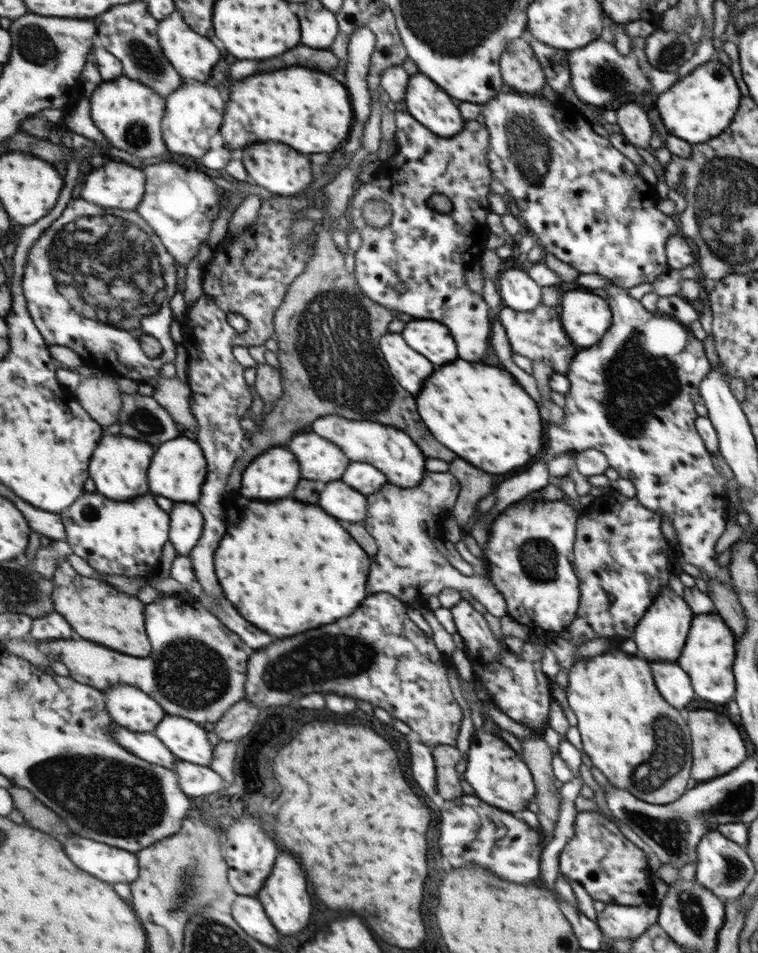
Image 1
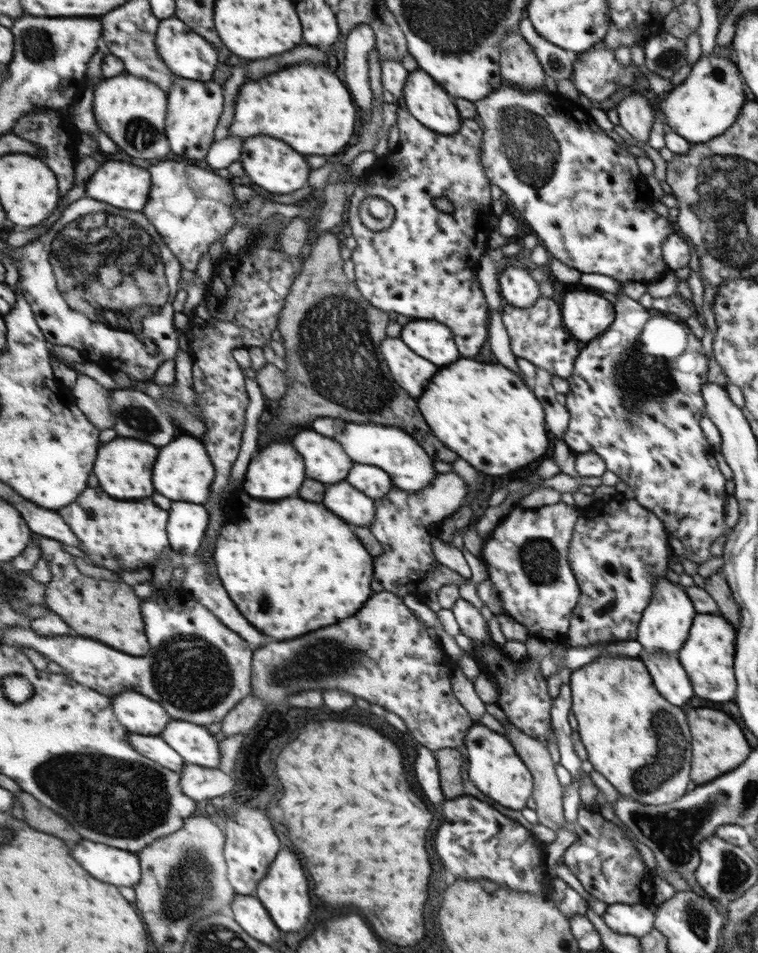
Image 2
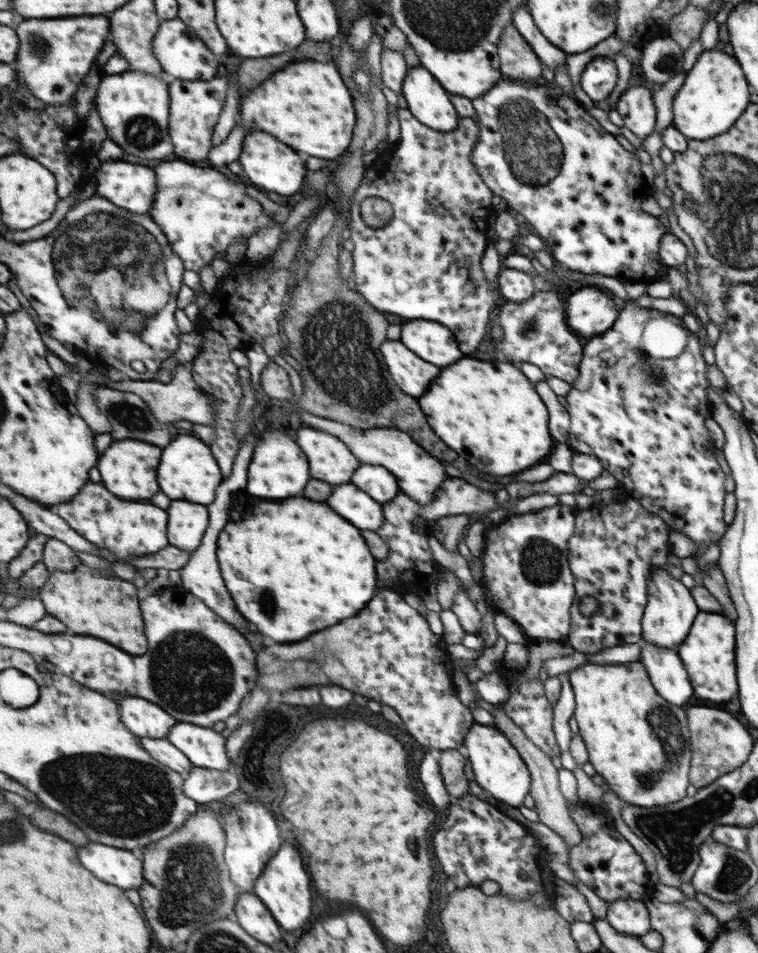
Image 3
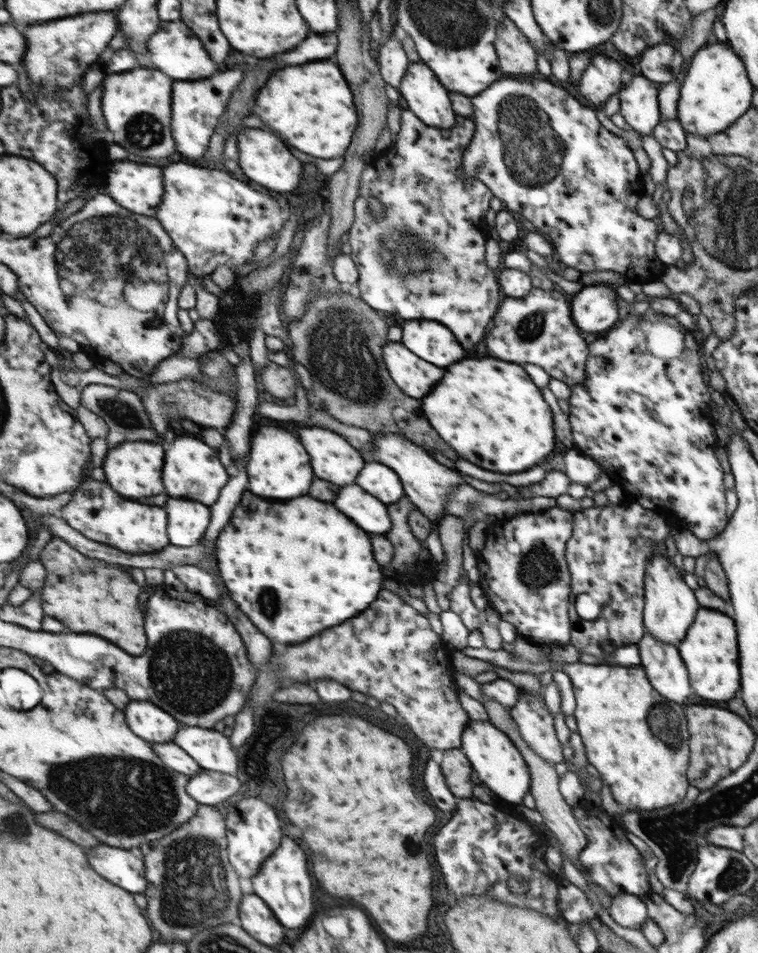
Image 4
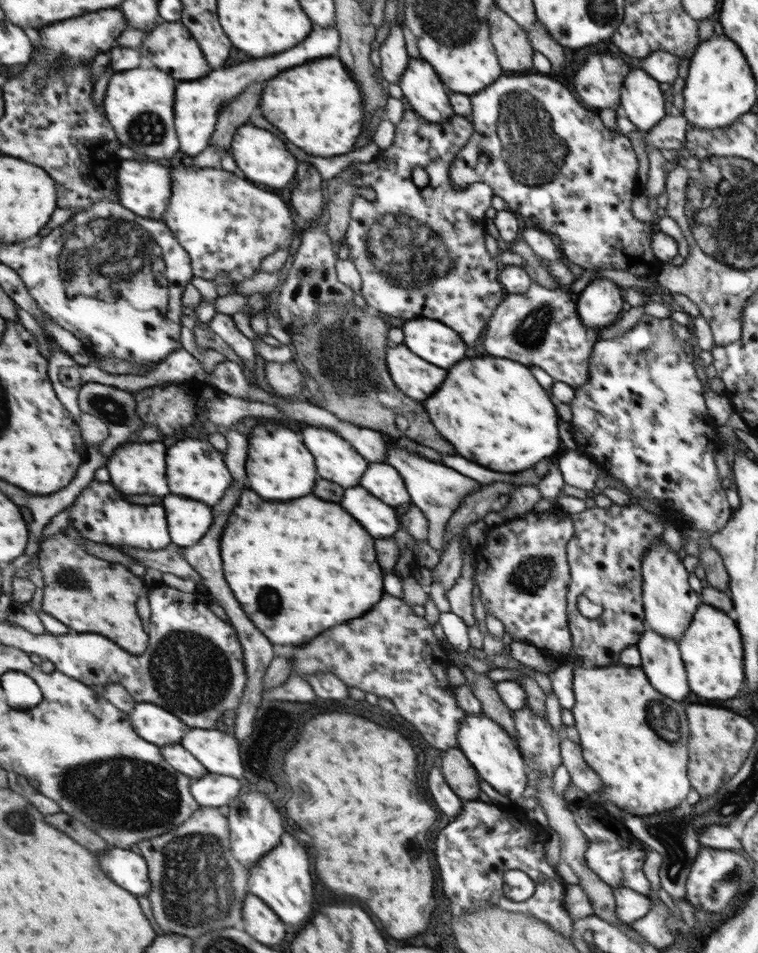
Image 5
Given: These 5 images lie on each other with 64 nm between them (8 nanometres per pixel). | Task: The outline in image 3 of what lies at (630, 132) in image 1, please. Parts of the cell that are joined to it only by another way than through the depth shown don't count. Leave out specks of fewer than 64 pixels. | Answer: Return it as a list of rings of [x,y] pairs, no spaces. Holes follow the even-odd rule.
[[[635,84],[621,92],[617,112],[623,118],[625,128],[629,128],[635,136],[647,138],[649,134],[653,134],[657,112],[653,108],[651,92],[643,84]]]

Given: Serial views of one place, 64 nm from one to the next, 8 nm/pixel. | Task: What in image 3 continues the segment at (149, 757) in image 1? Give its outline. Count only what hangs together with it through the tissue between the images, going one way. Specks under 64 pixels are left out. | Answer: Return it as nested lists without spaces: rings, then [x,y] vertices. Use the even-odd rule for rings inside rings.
[[[141,738],[143,740],[143,748],[149,752],[149,754],[153,754],[153,758],[157,760],[157,762],[161,762],[161,764],[165,764],[165,766],[169,766],[169,768],[173,768],[173,770],[177,770],[177,772],[181,772],[181,774],[189,774],[189,772],[193,772],[193,768],[195,768],[195,764],[189,760],[189,756],[185,756],[179,748],[177,748],[177,744],[173,744],[169,738],[165,740],[165,738],[161,738],[161,740],[155,740],[155,738]]]

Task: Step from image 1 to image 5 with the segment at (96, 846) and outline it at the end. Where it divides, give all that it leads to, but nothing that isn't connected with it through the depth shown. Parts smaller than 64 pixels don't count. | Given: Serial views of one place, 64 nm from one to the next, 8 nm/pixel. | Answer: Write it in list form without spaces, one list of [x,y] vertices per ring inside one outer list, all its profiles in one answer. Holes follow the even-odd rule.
[[[111,848],[101,854],[101,866],[117,884],[137,896],[149,896],[153,892],[149,860],[139,850]]]

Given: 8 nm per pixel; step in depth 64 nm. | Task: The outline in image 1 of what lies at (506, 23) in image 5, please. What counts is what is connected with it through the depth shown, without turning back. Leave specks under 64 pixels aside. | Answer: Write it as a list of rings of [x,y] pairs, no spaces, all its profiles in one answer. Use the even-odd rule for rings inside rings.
[[[523,36],[513,40],[509,48],[505,48],[505,56],[501,56],[501,76],[505,76],[505,84],[513,92],[529,92],[539,94],[547,84],[545,72]]]

